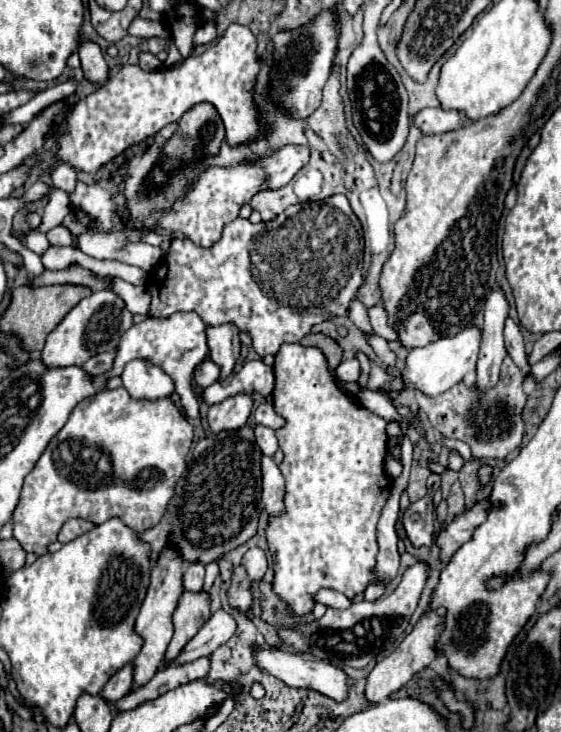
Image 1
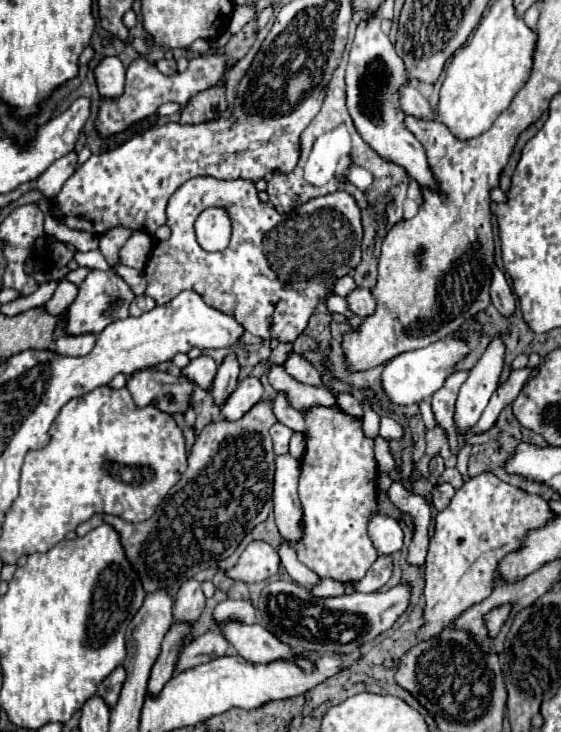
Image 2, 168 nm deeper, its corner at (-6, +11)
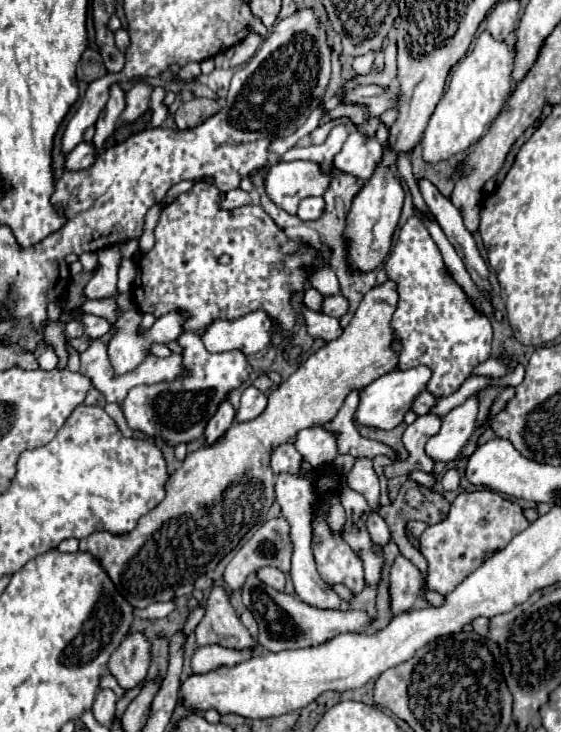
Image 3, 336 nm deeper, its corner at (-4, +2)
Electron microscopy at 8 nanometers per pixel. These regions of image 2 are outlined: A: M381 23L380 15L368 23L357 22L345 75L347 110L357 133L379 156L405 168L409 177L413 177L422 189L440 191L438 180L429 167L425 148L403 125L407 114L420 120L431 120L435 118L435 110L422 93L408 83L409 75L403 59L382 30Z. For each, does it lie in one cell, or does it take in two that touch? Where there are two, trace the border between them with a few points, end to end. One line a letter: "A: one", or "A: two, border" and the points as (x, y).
A: two, border (407, 83), (397, 91), (398, 106), (405, 115)

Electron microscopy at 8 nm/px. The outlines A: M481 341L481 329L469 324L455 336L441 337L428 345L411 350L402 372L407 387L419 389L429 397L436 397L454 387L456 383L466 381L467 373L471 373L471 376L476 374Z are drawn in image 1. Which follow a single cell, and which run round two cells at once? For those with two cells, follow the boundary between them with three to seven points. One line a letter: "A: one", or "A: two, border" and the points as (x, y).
A: one

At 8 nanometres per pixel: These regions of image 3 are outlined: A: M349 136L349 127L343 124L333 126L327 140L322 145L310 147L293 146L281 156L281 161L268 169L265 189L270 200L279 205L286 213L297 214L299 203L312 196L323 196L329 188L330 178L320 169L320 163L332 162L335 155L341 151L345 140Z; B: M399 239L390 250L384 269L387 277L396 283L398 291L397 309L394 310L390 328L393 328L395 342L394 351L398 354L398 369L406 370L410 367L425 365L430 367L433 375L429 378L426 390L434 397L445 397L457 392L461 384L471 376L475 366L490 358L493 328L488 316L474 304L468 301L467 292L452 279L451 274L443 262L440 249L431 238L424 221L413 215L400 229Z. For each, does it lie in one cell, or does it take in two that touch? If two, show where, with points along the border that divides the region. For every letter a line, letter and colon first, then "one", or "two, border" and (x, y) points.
A: two, border (281, 159), (286, 161), (304, 159), (319, 164)
B: one

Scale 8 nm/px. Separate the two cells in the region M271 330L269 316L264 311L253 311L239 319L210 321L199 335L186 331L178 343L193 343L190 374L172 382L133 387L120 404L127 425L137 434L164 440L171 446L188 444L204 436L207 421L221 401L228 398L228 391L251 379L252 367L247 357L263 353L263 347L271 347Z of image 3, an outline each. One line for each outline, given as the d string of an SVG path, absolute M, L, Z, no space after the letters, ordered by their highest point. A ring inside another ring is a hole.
M253 311L239 319L217 319L210 321L209 324L200 332L199 336L203 341L205 349L209 353L225 353L227 351L240 350L247 357L252 354L261 354L263 347L271 347L271 320L264 311Z
M188 331L179 337L178 343L185 346L193 343L190 374L172 382L133 387L120 404L130 429L152 439L164 440L171 446L188 444L204 436L207 421L213 417L221 401L228 398L228 391L240 387L252 377L248 358L240 350L209 353L200 336Z

